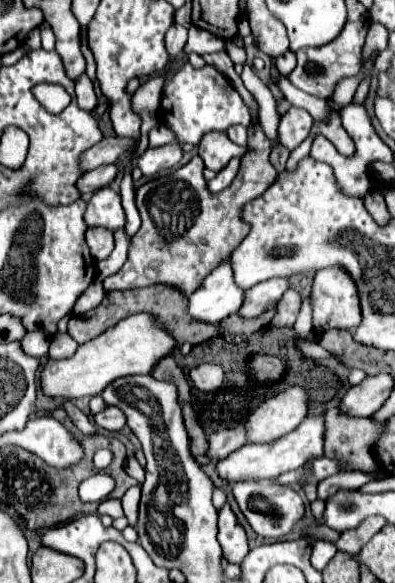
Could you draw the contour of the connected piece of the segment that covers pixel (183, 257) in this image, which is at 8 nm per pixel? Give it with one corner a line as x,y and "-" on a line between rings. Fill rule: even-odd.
259,122
247,128
249,150
241,156
241,168
231,186
219,194
207,190
203,178
203,160
195,154
189,164
171,174
145,182
135,190
135,204
141,214
141,228
131,238
127,262
119,272
103,280
105,290
129,290
151,284
169,284
191,296
211,274
211,270
231,254
233,248
249,232
241,222
239,210
245,202
261,196
275,180
275,168
269,162
271,140
265,136

